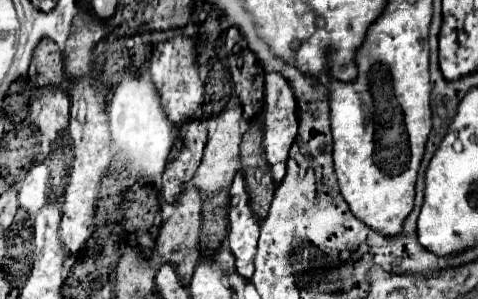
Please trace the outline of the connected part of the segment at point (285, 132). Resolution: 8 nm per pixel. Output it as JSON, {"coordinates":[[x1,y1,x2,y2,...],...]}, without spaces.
{"coordinates":[[268,72,266,74,266,90,264,90,264,152,266,160,270,164,272,176,276,182,280,182,286,174,286,160,288,160,288,150,298,134,298,106,296,98,290,86,290,80,282,78,278,72]]}

